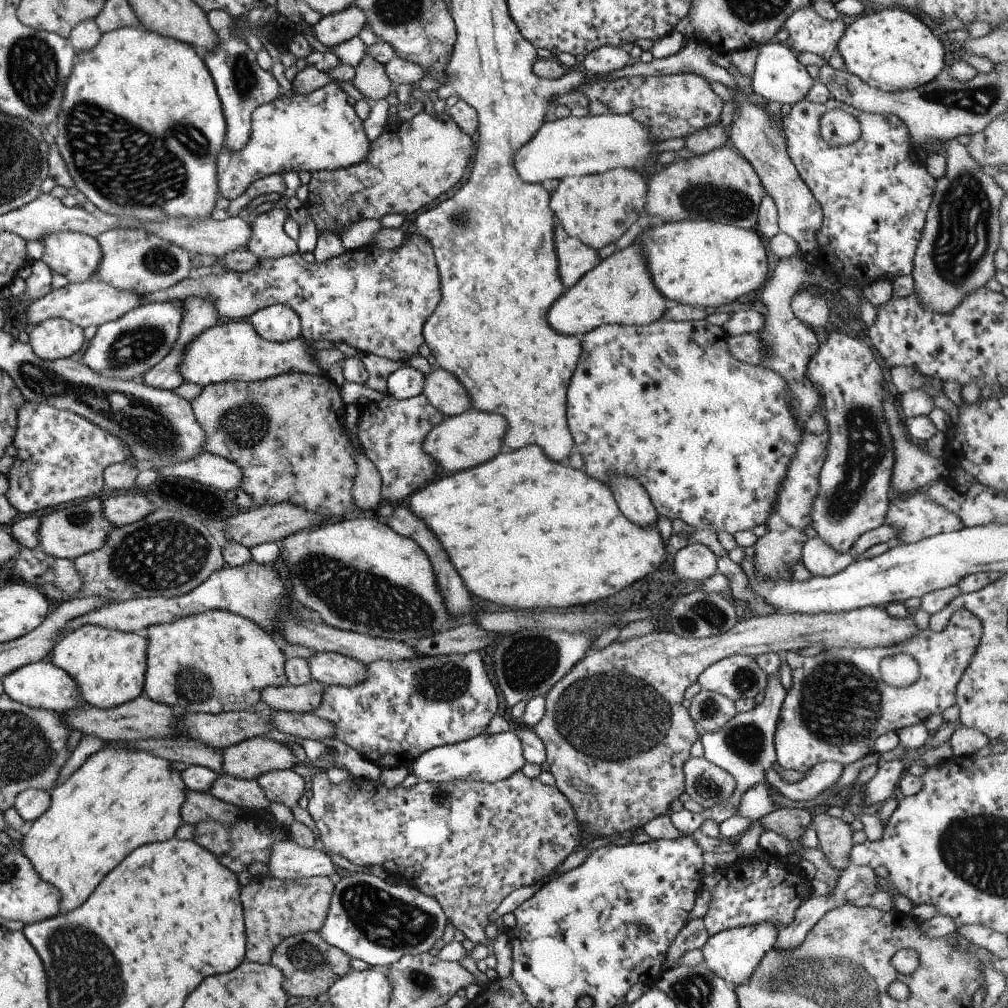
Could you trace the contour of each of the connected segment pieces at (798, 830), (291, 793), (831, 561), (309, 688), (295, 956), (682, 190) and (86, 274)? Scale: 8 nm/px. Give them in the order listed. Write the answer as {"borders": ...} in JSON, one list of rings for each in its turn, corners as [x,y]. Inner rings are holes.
{"borders":[[[[801,805],[784,807],[758,821],[767,830],[772,830],[792,842],[803,845],[797,838],[808,828],[808,824],[810,824],[810,812],[805,810],[805,807]]],[[[292,769],[272,771],[256,779],[271,802],[280,802],[292,810],[305,794],[304,777]]],[[[809,537],[803,546],[803,565],[812,577],[829,577],[842,572],[854,558],[832,550],[822,539]]],[[[316,680],[305,685],[286,684],[279,687],[268,687],[261,692],[261,702],[274,711],[291,713],[314,713],[321,705],[325,685]]],[[[316,932],[297,934],[284,940],[274,949],[271,965],[277,966],[284,974],[282,988],[288,996],[306,996],[315,1001],[324,994],[338,979],[354,971],[350,958],[342,949],[329,945],[322,935]]],[[[733,146],[711,150],[703,155],[695,155],[675,164],[670,164],[665,170],[656,172],[646,193],[644,214],[653,218],[655,223],[678,223],[679,221],[714,221],[725,225],[734,225],[743,229],[754,229],[757,224],[759,206],[764,198],[765,188],[754,167]]],[[[63,232],[46,235],[40,242],[45,246],[41,259],[54,273],[65,276],[68,283],[85,283],[94,278],[103,257],[97,237]]]]}

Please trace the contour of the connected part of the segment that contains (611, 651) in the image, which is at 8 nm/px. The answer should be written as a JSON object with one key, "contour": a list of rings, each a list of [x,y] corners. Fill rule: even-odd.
{"contour":[[[865,606],[855,608],[849,611],[836,611],[835,613],[819,612],[814,614],[806,614],[801,612],[795,613],[775,613],[772,615],[753,617],[748,620],[742,620],[736,623],[734,628],[731,628],[724,634],[708,637],[705,639],[685,639],[680,638],[675,632],[658,632],[655,630],[651,634],[642,637],[634,637],[628,639],[624,643],[610,643],[601,650],[596,650],[588,653],[585,658],[580,659],[571,669],[568,674],[565,674],[546,694],[545,697],[545,713],[542,720],[535,724],[533,731],[542,740],[545,746],[546,762],[550,764],[550,773],[554,776],[557,789],[566,796],[573,806],[577,822],[583,822],[589,826],[592,833],[600,834],[602,837],[612,834],[615,830],[622,835],[626,830],[632,828],[640,828],[652,818],[656,816],[672,813],[670,810],[670,803],[678,799],[680,794],[685,792],[685,774],[683,766],[685,762],[691,757],[690,748],[696,740],[700,739],[700,731],[698,726],[692,720],[689,710],[682,705],[684,702],[684,691],[692,684],[696,683],[701,672],[704,672],[711,664],[718,662],[726,657],[734,655],[750,655],[757,657],[762,653],[782,652],[782,650],[797,652],[807,646],[824,646],[824,649],[830,647],[862,647],[863,649],[884,649],[887,646],[894,646],[902,642],[907,642],[910,638],[920,634],[918,625],[914,621],[914,616],[906,618],[894,618],[890,616],[884,608],[880,606]]]}

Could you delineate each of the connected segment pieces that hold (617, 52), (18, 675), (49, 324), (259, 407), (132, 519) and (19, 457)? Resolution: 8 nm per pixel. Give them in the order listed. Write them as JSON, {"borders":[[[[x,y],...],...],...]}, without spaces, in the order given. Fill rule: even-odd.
{"borders":[[[[604,45],[587,54],[583,64],[586,71],[591,72],[592,76],[602,77],[628,66],[628,63],[632,61],[636,60],[624,48]]],[[[38,661],[27,664],[6,675],[2,680],[4,693],[11,699],[29,707],[64,713],[66,710],[71,711],[84,704],[83,696],[78,690],[78,683],[65,670],[52,662]]],[[[49,318],[30,328],[29,345],[42,360],[70,357],[84,348],[86,338],[83,330],[65,318]]],[[[288,373],[279,377],[272,377],[265,381],[222,381],[221,383],[212,383],[204,386],[200,396],[191,402],[196,420],[202,425],[207,436],[205,450],[213,455],[218,455],[232,462],[235,462],[243,472],[242,488],[246,493],[252,496],[254,500],[252,509],[262,505],[273,505],[274,503],[291,502],[296,506],[303,506],[313,513],[320,513],[325,518],[332,519],[333,516],[341,516],[344,510],[348,510],[353,504],[352,486],[357,475],[357,464],[355,463],[352,448],[352,442],[345,434],[345,409],[346,406],[340,397],[340,388],[334,385],[334,382],[327,374],[311,375],[308,373]]],[[[120,492],[103,498],[103,513],[116,527],[141,521],[155,510],[155,503],[144,494]]],[[[25,402],[21,406],[17,414],[17,429],[13,444],[18,449],[18,454],[14,457],[9,474],[6,475],[10,489],[5,497],[17,512],[28,515],[36,510],[72,502],[76,498],[82,500],[88,496],[94,497],[94,494],[104,490],[103,470],[111,464],[130,461],[141,469],[147,468],[147,465],[140,465],[134,461],[129,449],[113,434],[72,411],[61,411],[48,405]]]]}

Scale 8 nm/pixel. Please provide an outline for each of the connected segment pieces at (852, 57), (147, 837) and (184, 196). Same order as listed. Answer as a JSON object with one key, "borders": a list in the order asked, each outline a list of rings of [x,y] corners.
{"borders":[[[[881,8],[847,26],[838,41],[844,68],[868,86],[883,91],[915,89],[936,80],[946,68],[946,50],[927,25],[906,10]]],[[[104,747],[92,753],[65,782],[60,782],[56,788],[50,792],[50,808],[48,808],[40,818],[37,818],[34,822],[27,825],[24,831],[24,840],[22,844],[18,846],[18,849],[22,850],[30,859],[30,862],[38,871],[38,874],[46,880],[46,882],[53,884],[59,890],[59,893],[62,893],[60,913],[67,913],[69,910],[77,909],[83,902],[86,902],[88,897],[97,889],[98,884],[102,882],[102,878],[104,878],[112,868],[116,868],[132,850],[144,846],[144,844],[150,844],[150,842],[160,842],[160,840],[170,840],[170,838],[175,837],[176,830],[184,824],[183,818],[181,817],[181,808],[182,805],[185,804],[187,786],[182,780],[181,772],[174,769],[170,763],[168,759],[152,754],[150,751],[140,750],[138,747],[136,749]]],[[[129,26],[102,34],[100,40],[90,50],[83,50],[78,54],[75,50],[74,62],[70,76],[66,81],[57,120],[54,122],[55,131],[53,133],[58,152],[66,162],[68,172],[74,180],[76,191],[85,194],[87,200],[97,206],[98,212],[128,217],[144,223],[162,223],[167,221],[168,217],[187,219],[188,221],[210,219],[210,215],[216,209],[216,200],[221,197],[218,186],[217,156],[224,148],[226,121],[216,85],[201,52],[175,38],[147,31],[142,26]]]]}

